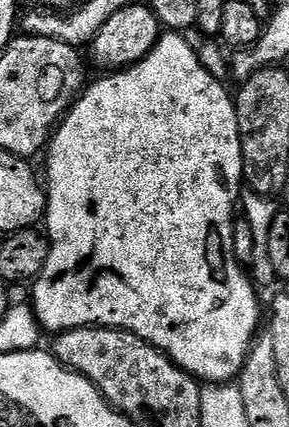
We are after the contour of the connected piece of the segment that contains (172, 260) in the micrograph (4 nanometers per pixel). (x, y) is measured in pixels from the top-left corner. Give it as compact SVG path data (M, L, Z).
M169 31L160 36L154 49L140 62L129 68L116 72L110 72L108 75L101 75L97 82L90 84L88 88L78 97L73 108L61 118L48 146L49 153L49 181L47 177L47 204L45 207L45 216L43 218L44 228L47 230L49 238L49 254L47 255L47 263L43 267L41 274L32 282L32 300L31 308L37 321L40 323L42 330L48 331L50 334L56 335L67 331L68 329L78 329L79 327L87 327L88 325L107 325L111 329L126 329L135 335L139 335L139 339L143 339L147 343L151 343L161 353L166 355L175 362L184 373L190 373L192 377L197 378L201 383L229 383L241 376L241 368L247 359L249 349L253 346L255 338L258 336L259 330L263 325L263 313L261 317L261 301L259 290L253 284L250 274L246 272L243 265L237 261L235 255L235 247L233 246L233 225L235 213L233 213L233 204L238 204L239 198L243 193L243 182L245 181L244 157L241 150L239 123L237 122L237 107L234 98L224 89L222 82L214 78L208 73L207 67L200 62L197 51L192 48L182 36L180 32Z

